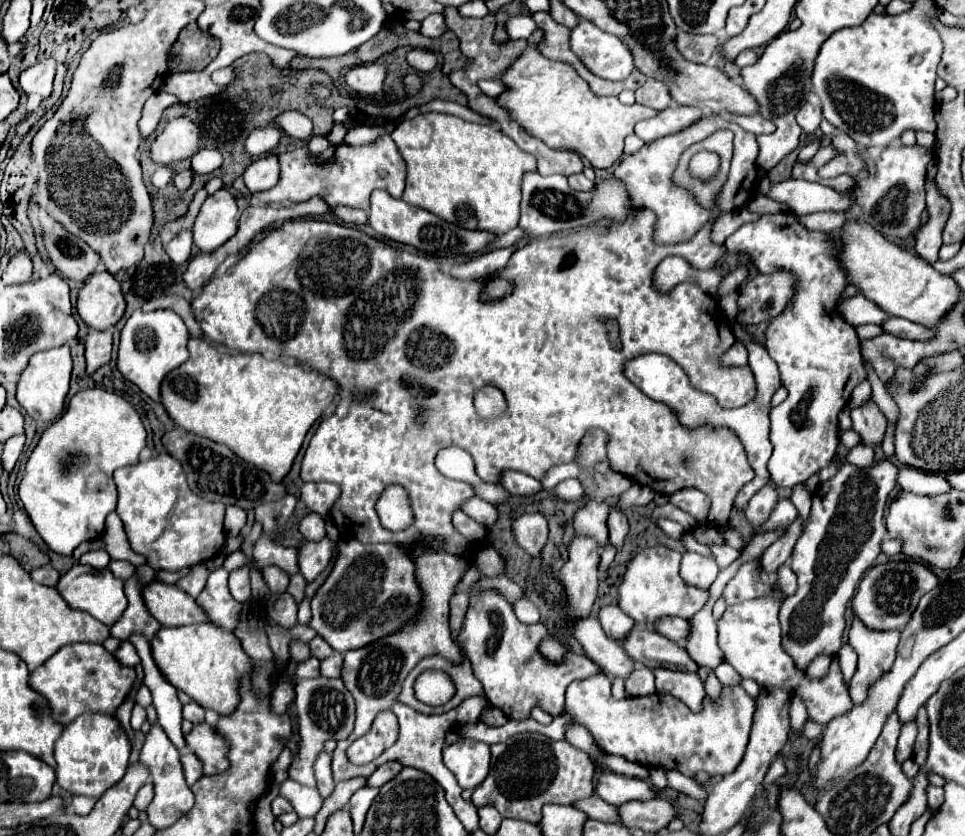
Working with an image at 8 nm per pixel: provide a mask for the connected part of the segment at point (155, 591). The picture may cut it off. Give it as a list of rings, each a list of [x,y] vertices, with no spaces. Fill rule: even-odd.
[[[164,582],[146,584],[142,588],[142,598],[148,612],[162,626],[186,626],[208,620],[204,612],[200,612],[194,598],[190,598],[186,592],[178,590],[172,584]]]

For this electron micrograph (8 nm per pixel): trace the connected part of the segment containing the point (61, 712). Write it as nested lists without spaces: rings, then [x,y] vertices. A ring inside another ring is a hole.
[[[66,644],[42,666],[30,672],[28,684],[42,696],[48,696],[52,716],[58,724],[66,726],[84,712],[114,714],[132,690],[136,672],[116,662],[114,654],[102,644]]]

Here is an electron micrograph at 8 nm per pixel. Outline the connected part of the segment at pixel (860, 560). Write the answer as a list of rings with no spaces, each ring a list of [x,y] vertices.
[[[886,458],[876,460],[876,464],[868,468],[858,468],[846,462],[834,478],[830,478],[824,484],[818,484],[816,492],[812,494],[810,516],[790,558],[792,570],[798,576],[798,592],[794,596],[784,598],[780,606],[780,616],[778,616],[782,626],[782,648],[794,660],[798,670],[806,672],[816,656],[824,654],[834,658],[842,648],[842,638],[846,628],[844,614],[862,574],[874,564],[874,560],[880,554],[880,542],[886,536],[884,506],[886,506],[888,494],[896,486],[896,480],[898,480],[898,468],[894,462]]]

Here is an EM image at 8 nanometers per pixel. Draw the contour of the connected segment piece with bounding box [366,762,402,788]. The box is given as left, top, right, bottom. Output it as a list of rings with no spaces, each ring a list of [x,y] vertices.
[[[384,764],[384,766],[380,766],[370,778],[368,778],[368,782],[366,782],[366,786],[370,786],[370,788],[380,788],[384,782],[388,782],[392,776],[396,776],[398,772],[400,772],[402,768],[400,768],[400,764]]]

